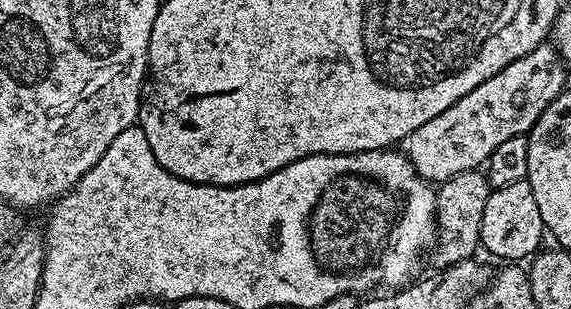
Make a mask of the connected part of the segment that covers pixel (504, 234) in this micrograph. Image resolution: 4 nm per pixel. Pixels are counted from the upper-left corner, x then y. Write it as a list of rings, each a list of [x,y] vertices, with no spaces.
[[[528,180],[507,183],[507,187],[490,192],[487,207],[483,207],[481,228],[481,245],[487,252],[505,257],[501,259],[509,263],[521,263],[542,248],[541,236],[544,238],[546,233],[543,215],[539,215],[539,206],[535,203],[535,191],[531,191]]]

